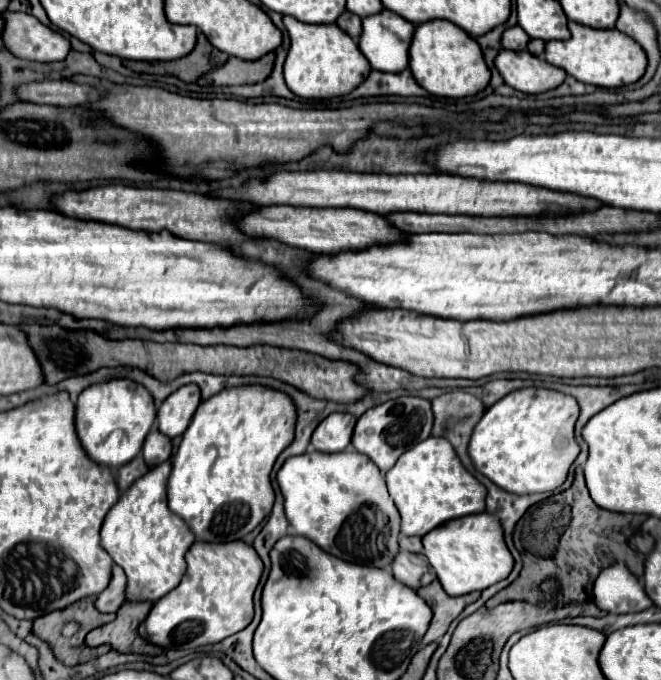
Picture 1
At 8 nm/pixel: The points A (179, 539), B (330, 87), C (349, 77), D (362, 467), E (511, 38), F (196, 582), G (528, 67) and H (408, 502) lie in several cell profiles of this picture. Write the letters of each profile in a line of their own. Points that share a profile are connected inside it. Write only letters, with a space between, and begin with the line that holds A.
A
B C
D
E
F
G
H

